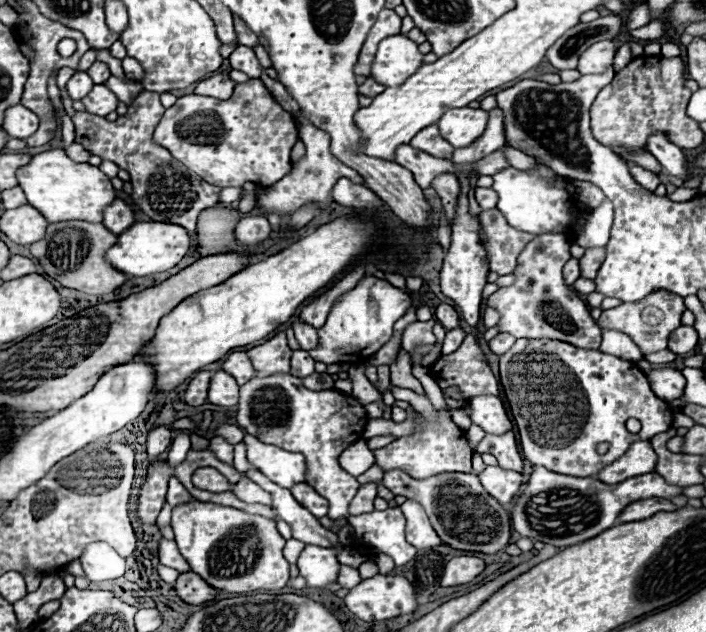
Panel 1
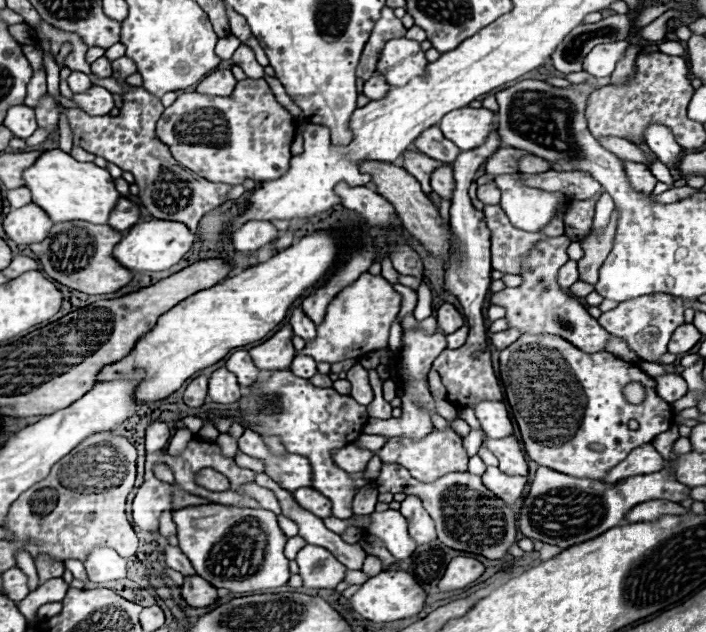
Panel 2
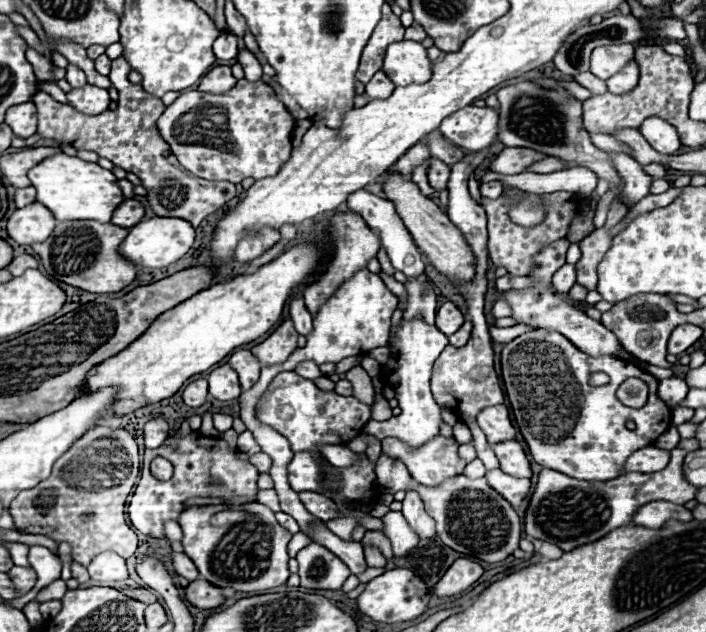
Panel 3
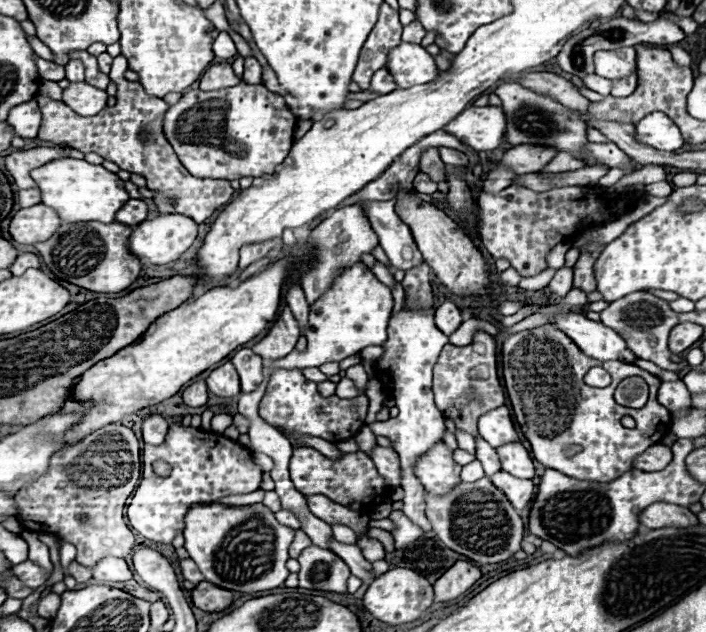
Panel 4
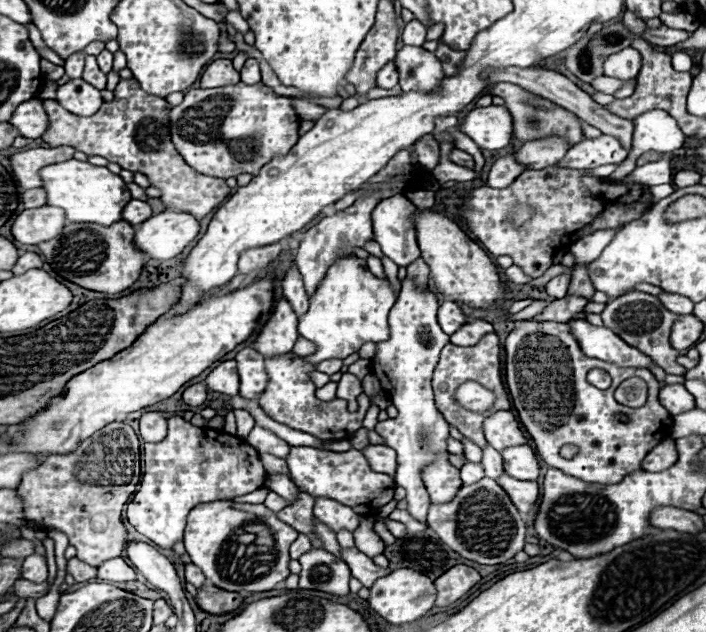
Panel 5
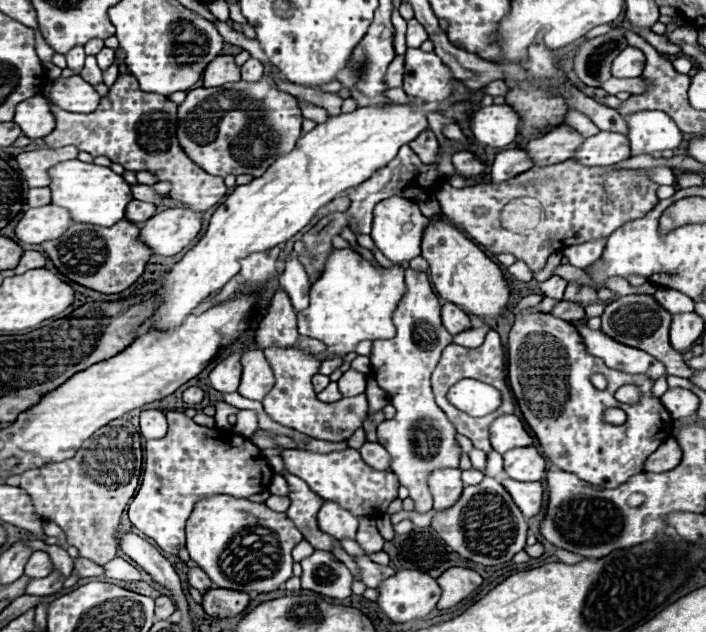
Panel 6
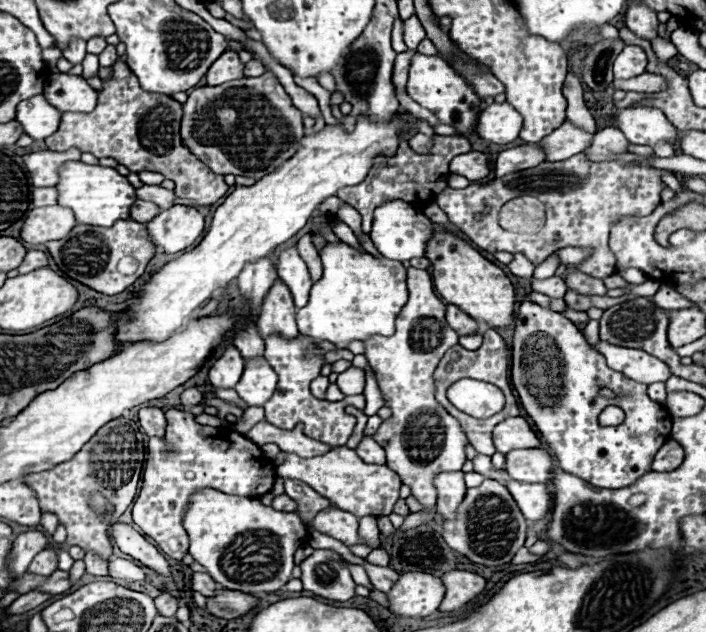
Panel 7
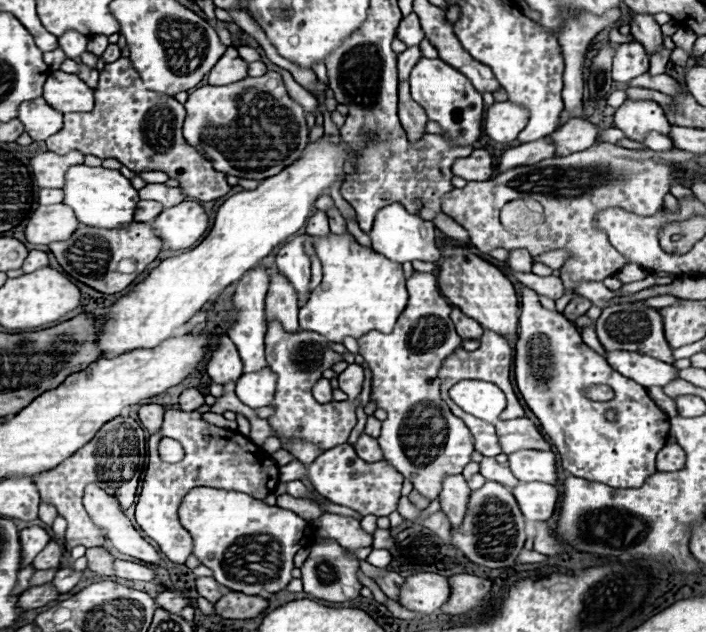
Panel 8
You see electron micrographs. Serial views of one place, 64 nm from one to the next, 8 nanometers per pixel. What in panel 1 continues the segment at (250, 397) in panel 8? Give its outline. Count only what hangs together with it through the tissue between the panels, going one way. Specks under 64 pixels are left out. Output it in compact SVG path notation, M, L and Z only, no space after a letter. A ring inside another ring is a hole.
M232 352L222 364L222 370L234 376L238 384L246 384L250 378L256 376L256 370L252 368L252 362L246 356L246 352Z

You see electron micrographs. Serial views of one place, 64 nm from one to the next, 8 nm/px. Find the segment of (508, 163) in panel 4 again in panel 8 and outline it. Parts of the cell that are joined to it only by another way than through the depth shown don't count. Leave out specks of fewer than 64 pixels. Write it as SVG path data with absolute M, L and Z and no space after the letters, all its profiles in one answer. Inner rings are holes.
M568 120L566 124L562 124L556 132L550 134L550 140L556 146L556 158L574 154L574 152L582 152L588 150L590 146L594 146L598 136L598 128L594 128L594 124L584 122L584 120Z

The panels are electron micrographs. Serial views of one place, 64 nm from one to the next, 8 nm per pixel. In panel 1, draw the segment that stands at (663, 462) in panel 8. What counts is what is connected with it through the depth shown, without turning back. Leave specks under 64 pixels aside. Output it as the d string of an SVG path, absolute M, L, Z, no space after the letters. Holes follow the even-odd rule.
M638 440L626 450L624 456L602 468L602 472L598 472L596 478L604 484L620 484L628 478L654 472L654 466L656 466L656 452L652 450L650 442Z

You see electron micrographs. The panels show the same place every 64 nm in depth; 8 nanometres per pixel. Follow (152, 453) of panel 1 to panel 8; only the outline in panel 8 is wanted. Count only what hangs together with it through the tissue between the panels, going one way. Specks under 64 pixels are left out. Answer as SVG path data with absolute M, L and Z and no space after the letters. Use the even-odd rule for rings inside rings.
M144 404L140 408L140 422L142 428L148 430L150 434L160 432L162 428L162 418L164 418L164 408L160 404Z

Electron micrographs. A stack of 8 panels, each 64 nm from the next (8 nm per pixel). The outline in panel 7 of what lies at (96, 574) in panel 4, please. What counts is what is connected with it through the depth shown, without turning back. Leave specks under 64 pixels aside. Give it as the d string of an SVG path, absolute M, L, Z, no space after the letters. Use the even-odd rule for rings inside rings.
M114 558L108 562L108 572L112 578L120 578L120 580L146 580L146 568L140 568L128 560L122 558Z

